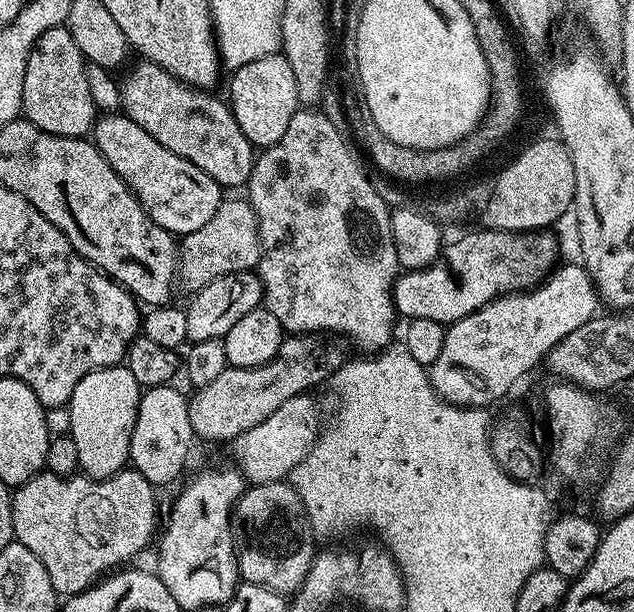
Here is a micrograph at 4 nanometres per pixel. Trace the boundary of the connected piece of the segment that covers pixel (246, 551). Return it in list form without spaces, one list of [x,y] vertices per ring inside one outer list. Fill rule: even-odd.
[[[284,480],[245,487],[232,510],[232,541],[236,547],[236,565],[243,583],[257,584],[281,594],[295,593],[306,578],[312,559],[316,557],[318,545],[315,539],[317,537],[306,514],[306,506],[302,506],[302,498],[291,483]]]

